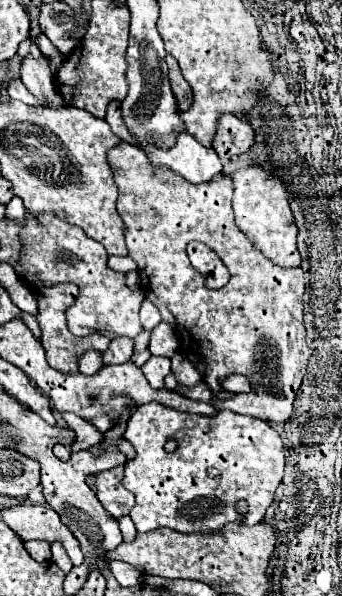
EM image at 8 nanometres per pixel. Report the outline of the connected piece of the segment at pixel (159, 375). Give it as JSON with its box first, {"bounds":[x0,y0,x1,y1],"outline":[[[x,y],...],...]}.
{"bounds":[142,356,170,390],"outline":[[[151,356],[143,365],[142,372],[155,390],[164,388],[164,376],[170,372],[170,358]]]}

